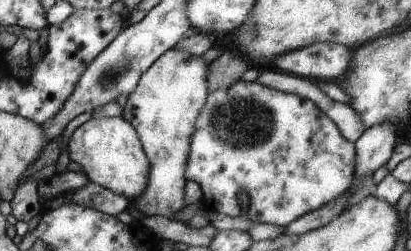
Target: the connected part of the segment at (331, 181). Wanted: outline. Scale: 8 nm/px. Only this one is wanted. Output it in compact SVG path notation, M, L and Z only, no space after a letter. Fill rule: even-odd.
M238 80L226 89L206 94L190 136L185 179L196 181L200 186L200 203L204 209L230 217L245 214L252 224L284 227L303 213L332 201L350 187L354 156L354 144L340 135L334 123L310 99L276 91L260 85L257 80ZM238 191L248 194L246 212L236 198Z

